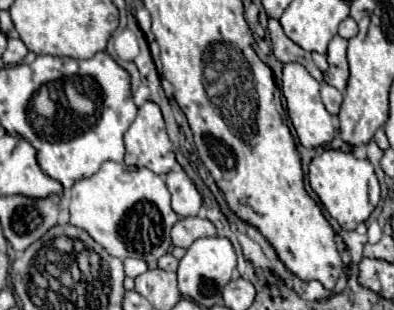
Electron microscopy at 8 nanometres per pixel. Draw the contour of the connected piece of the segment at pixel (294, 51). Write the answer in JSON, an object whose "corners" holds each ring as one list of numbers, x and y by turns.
{"corners":[[269,18,267,28,269,28,271,42,273,42,273,54,275,54,275,58,277,58,279,62,283,62,283,64,287,64,287,62,299,62,299,64,303,64,303,66,309,70,309,74,311,74,313,78,323,80,323,74,321,74,321,70,313,64,311,54,309,54,307,50,299,48,293,40,289,40,289,38,285,36,281,24,279,24,275,18]]}

